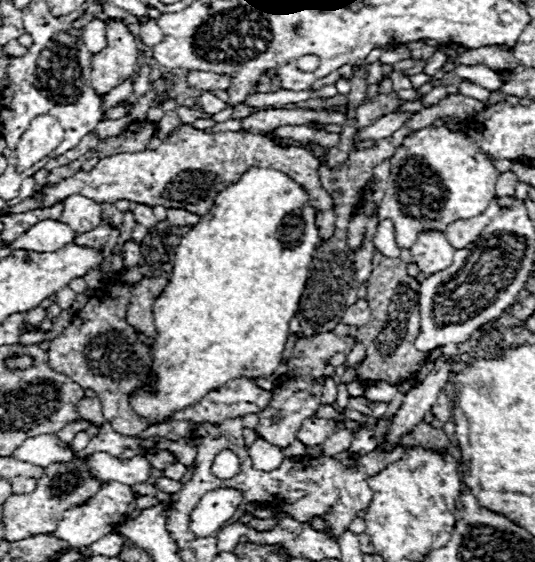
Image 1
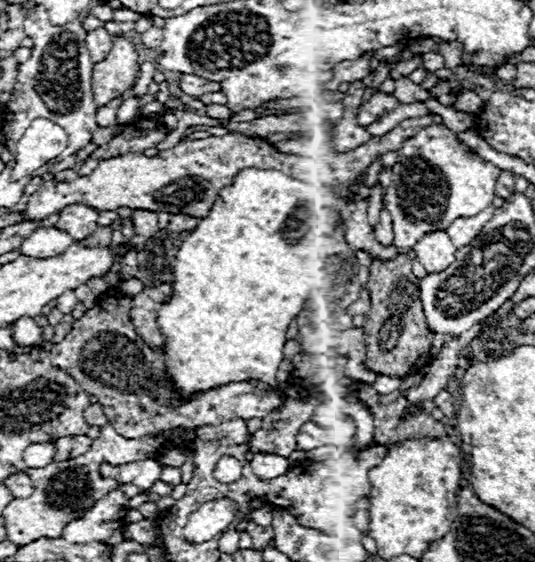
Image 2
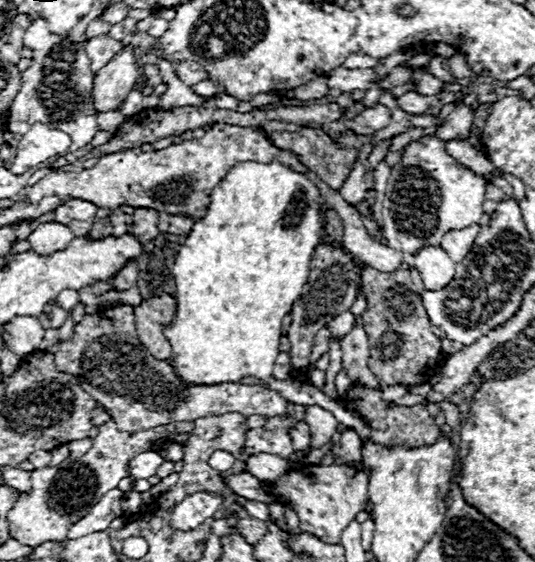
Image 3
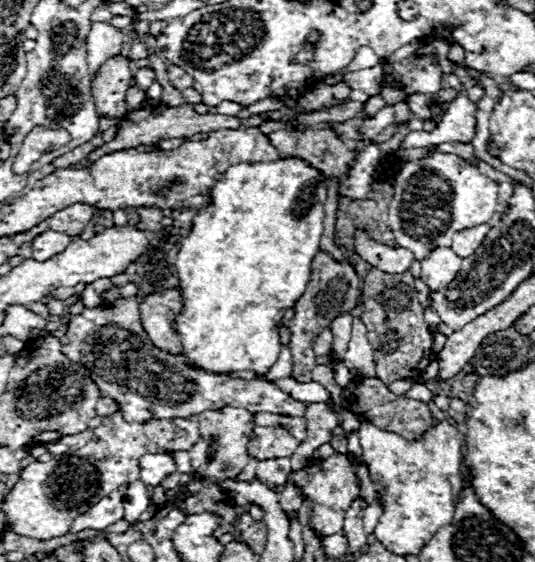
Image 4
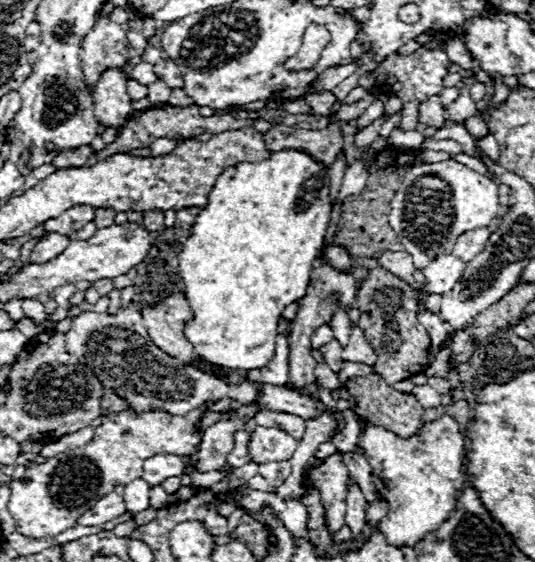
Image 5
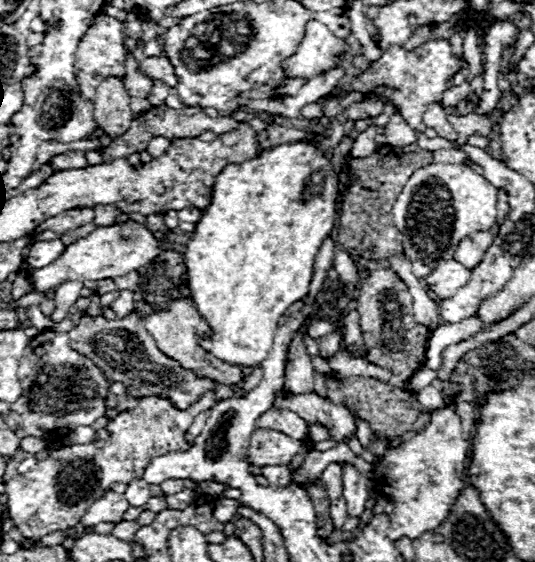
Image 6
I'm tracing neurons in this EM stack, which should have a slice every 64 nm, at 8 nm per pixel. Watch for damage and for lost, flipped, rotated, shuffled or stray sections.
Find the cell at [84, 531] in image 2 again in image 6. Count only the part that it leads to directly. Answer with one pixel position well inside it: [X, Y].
[109, 510]

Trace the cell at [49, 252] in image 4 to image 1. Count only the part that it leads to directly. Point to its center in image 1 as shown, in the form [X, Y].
[46, 236]

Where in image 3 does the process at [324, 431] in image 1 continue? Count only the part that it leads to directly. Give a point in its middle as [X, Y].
[302, 433]

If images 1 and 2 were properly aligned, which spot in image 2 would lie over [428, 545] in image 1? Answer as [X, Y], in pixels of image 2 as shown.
[428, 540]

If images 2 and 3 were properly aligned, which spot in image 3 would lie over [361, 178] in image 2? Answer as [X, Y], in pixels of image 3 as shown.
[355, 182]

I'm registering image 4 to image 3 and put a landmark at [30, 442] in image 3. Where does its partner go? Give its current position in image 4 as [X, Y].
[28, 433]

